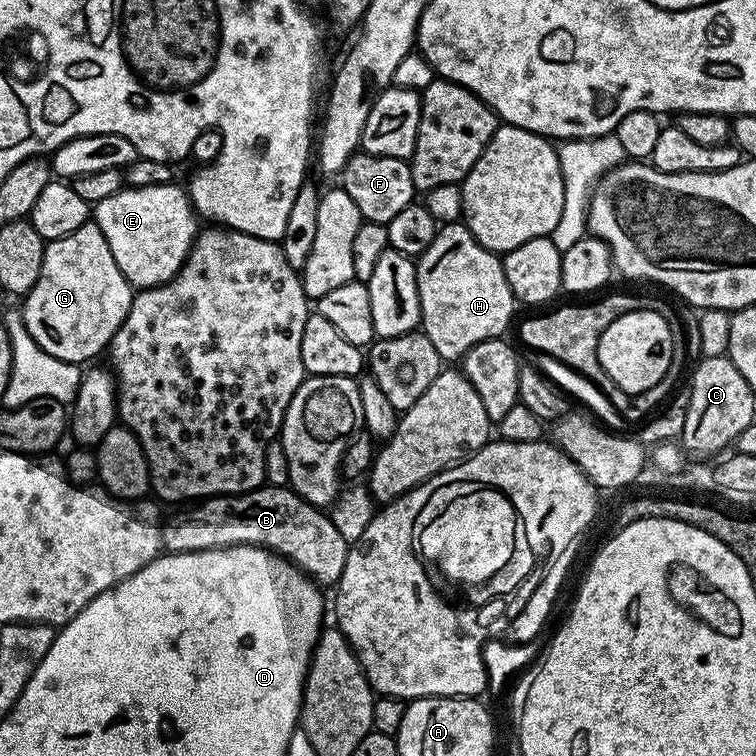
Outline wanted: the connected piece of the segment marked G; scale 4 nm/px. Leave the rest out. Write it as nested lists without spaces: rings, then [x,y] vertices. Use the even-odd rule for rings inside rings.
[[[89,222],[78,226],[74,234],[66,234],[66,238],[45,243],[38,282],[34,282],[22,300],[24,325],[30,338],[46,354],[84,366],[112,343],[118,326],[122,326],[130,310],[133,295],[134,289],[122,270],[118,270],[118,262],[114,262],[102,230]]]

